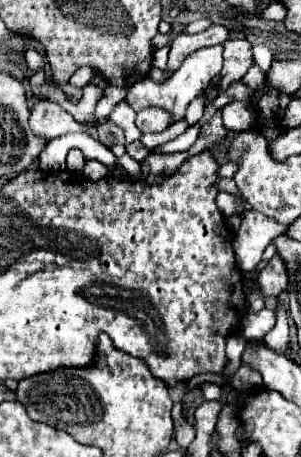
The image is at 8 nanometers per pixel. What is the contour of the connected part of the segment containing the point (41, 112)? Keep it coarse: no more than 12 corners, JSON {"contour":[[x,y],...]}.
{"contour":[[36,102],[30,128],[46,140],[68,132],[89,133],[56,102]]}

